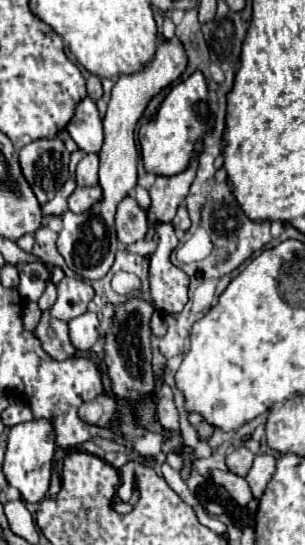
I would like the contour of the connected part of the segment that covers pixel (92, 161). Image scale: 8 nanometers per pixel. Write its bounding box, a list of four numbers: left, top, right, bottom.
[76,153,98,185]

